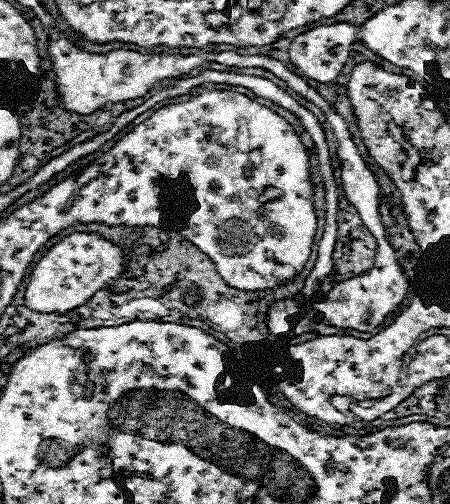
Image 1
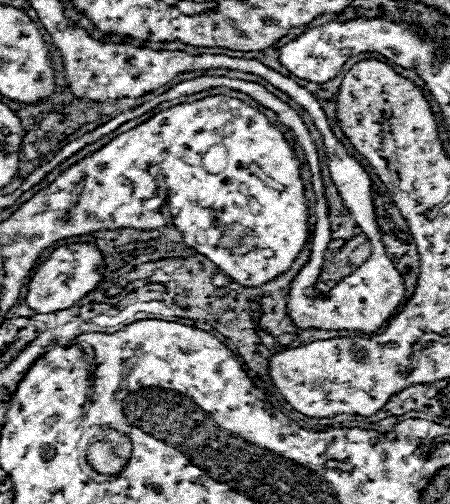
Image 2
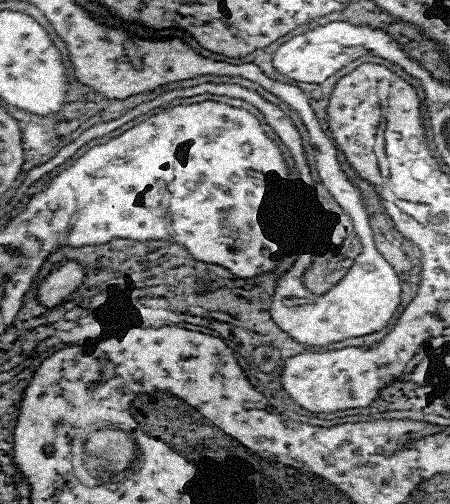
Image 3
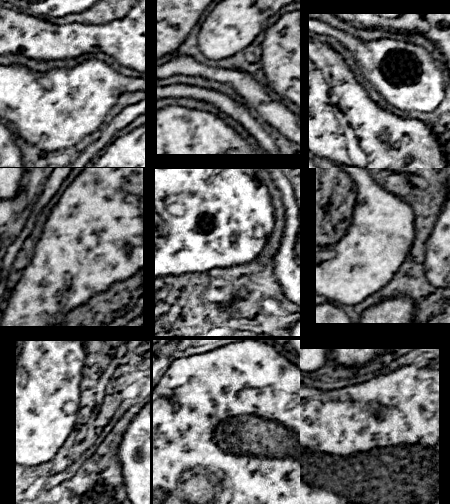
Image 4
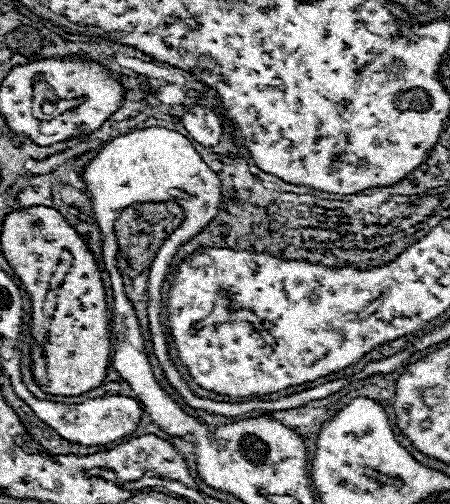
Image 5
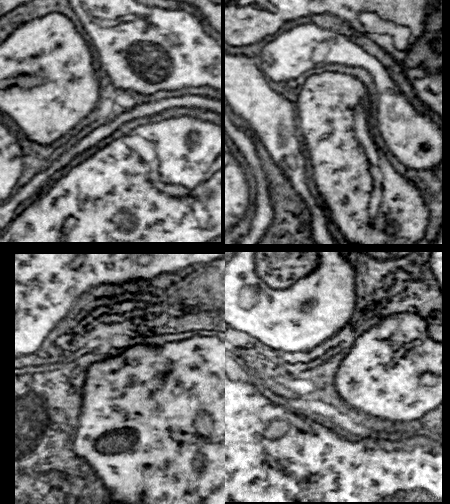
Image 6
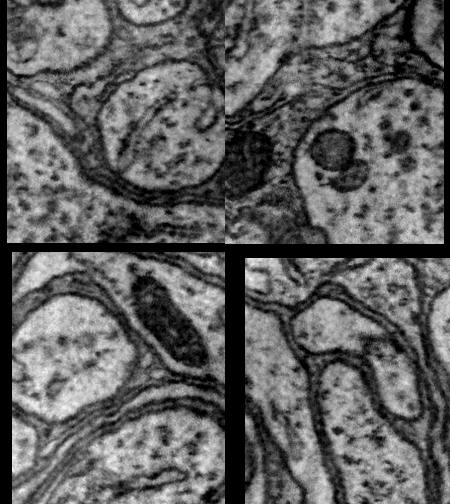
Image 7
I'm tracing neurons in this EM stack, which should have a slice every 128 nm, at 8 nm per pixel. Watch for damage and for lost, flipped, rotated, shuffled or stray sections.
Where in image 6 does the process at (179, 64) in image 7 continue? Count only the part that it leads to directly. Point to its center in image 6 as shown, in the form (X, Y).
(394, 395)

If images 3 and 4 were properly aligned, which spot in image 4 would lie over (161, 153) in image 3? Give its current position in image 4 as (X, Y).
(120, 175)

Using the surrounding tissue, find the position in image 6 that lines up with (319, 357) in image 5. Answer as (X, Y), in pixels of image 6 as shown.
(105, 163)

